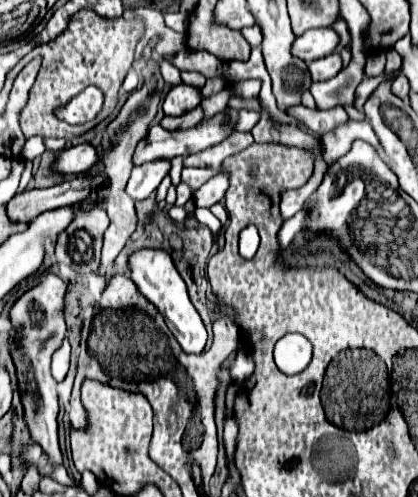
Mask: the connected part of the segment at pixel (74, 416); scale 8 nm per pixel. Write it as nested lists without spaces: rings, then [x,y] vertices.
[[[77,375],[75,379],[75,387],[73,387],[73,395],[71,395],[71,411],[69,411],[69,417],[71,417],[71,425],[73,427],[81,427],[83,425],[83,419],[85,419],[85,411],[81,407],[81,401],[79,401],[79,385],[85,377],[83,375]]]

